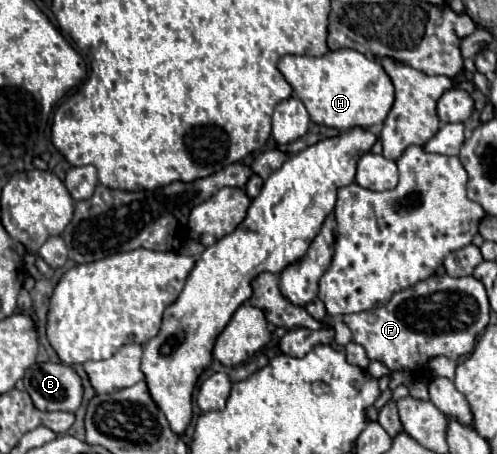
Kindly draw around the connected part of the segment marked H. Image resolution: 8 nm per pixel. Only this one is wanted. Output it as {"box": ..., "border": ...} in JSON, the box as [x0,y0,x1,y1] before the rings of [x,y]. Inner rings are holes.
{"box":[278,48,394,130],"border":[[[342,48],[328,50],[324,56],[282,56],[278,70],[292,86],[296,96],[310,112],[310,120],[338,130],[354,126],[372,128],[382,124],[394,102],[394,86],[376,60],[368,60],[364,54]]]}

